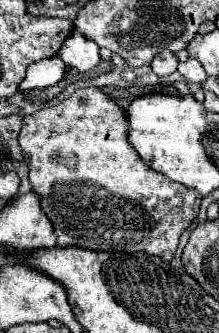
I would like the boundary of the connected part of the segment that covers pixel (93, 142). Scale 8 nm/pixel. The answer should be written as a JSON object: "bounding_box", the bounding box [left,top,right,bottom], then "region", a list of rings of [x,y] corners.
{"bounding_box":[18,87,202,261],"region":[[[86,87],[54,107],[26,115],[18,139],[24,159],[30,165],[32,189],[42,197],[42,209],[56,227],[60,247],[74,245],[94,251],[122,253],[140,251],[170,261],[176,253],[182,231],[196,219],[202,197],[198,191],[178,185],[146,165],[128,141],[128,131],[130,125],[126,113],[100,89]]]}

